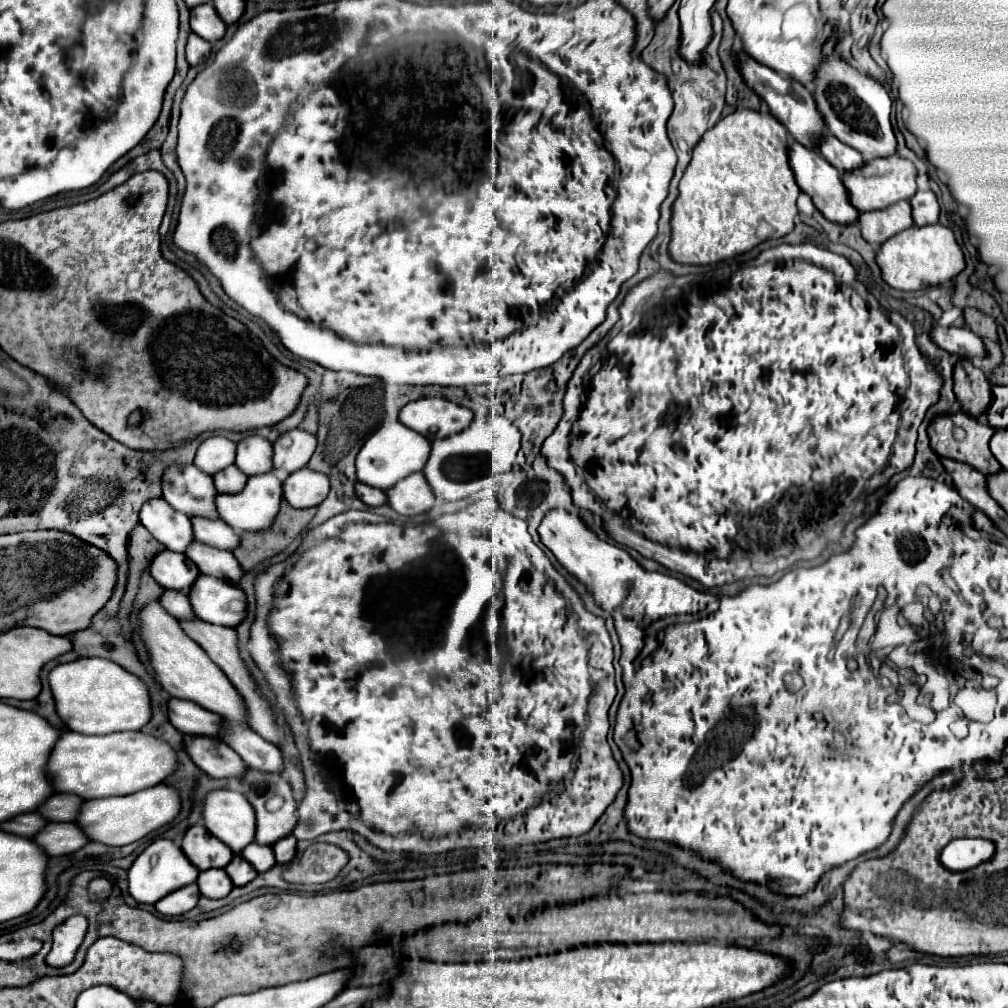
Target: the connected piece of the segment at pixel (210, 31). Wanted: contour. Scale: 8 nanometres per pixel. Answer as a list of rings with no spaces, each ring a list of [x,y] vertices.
[[[204,3],[204,5],[190,9],[190,27],[196,35],[200,35],[202,39],[206,39],[210,43],[222,39],[224,31],[226,31],[226,23],[222,23],[222,19],[214,11],[212,3]]]

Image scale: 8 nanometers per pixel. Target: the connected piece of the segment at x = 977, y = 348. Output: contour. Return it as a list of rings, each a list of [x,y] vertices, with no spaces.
[[[938,325],[932,329],[932,339],[940,349],[956,355],[956,359],[972,361],[974,357],[988,355],[982,339],[966,327],[940,327]]]

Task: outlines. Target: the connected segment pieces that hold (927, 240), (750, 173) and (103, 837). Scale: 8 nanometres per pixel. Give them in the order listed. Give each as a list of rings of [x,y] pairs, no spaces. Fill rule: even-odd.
[[[940,223],[926,227],[914,225],[894,235],[894,239],[886,241],[880,247],[876,261],[882,269],[882,279],[900,291],[920,291],[930,285],[942,285],[946,281],[952,281],[966,267],[966,259],[954,237],[954,231]]]
[[[736,109],[734,113],[720,119],[710,131],[706,131],[694,147],[692,161],[678,185],[680,193],[674,201],[670,221],[670,255],[680,263],[708,265],[746,253],[766,239],[778,239],[790,233],[794,229],[794,217],[798,215],[796,199],[800,195],[800,187],[790,167],[788,151],[788,131],[768,111],[762,113],[754,109]]]
[[[156,785],[142,789],[132,795],[122,797],[102,797],[102,799],[90,799],[86,801],[86,807],[82,807],[82,815],[78,815],[82,829],[86,835],[92,837],[92,841],[104,843],[104,845],[128,845],[138,839],[142,839],[146,833],[156,831],[158,827],[170,823],[180,813],[180,791],[170,785]]]

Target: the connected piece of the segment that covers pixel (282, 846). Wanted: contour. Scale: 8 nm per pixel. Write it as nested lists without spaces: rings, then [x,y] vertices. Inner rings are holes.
[[[290,835],[290,837],[282,839],[282,841],[278,841],[272,849],[274,849],[274,855],[276,855],[276,863],[286,865],[286,863],[290,863],[290,861],[294,859],[294,855],[296,855],[296,839]]]

